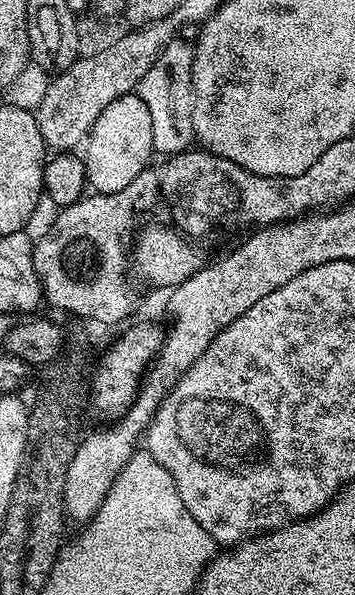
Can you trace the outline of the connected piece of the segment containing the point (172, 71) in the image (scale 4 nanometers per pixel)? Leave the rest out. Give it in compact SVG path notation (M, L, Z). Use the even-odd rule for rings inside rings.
M184 37L172 39L158 53L154 65L146 69L146 77L142 77L138 94L146 101L146 109L150 109L150 130L154 132L153 152L160 155L180 155L188 146L193 146L194 117L192 106L196 104L196 94L192 88L192 56L194 47Z

